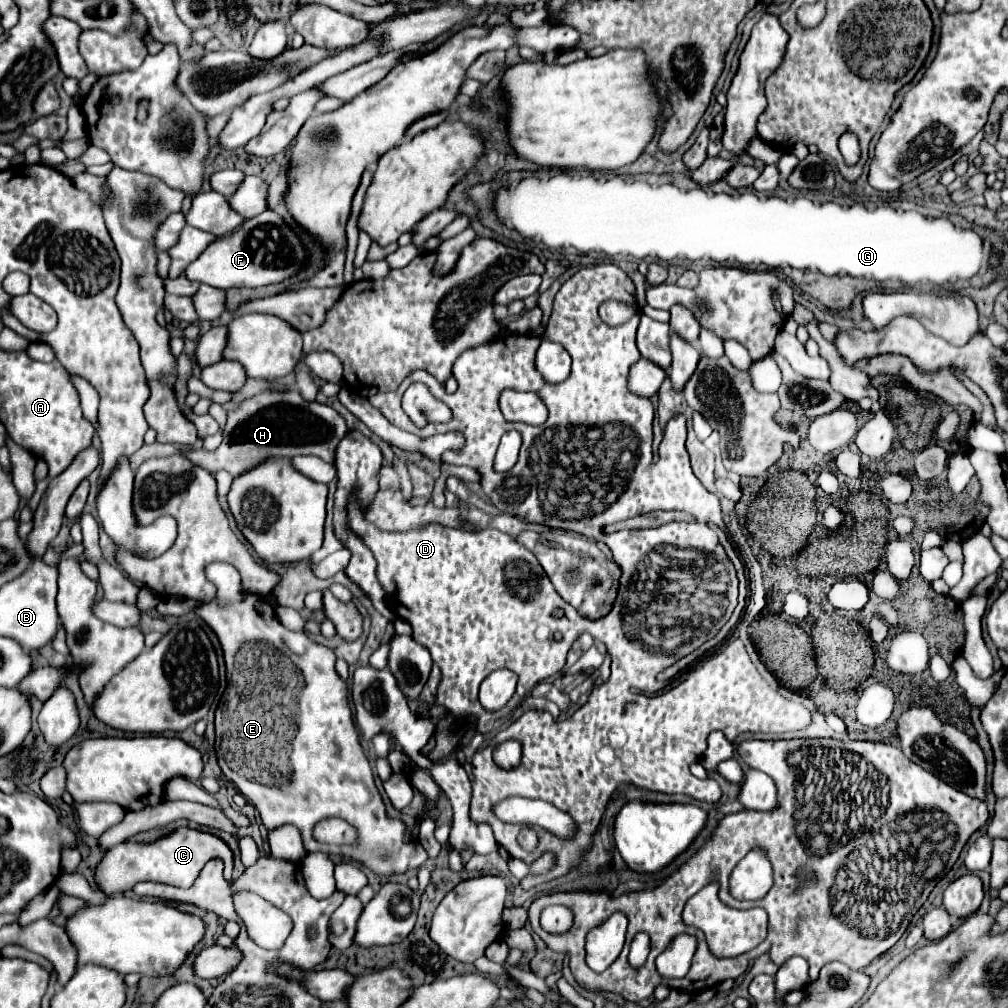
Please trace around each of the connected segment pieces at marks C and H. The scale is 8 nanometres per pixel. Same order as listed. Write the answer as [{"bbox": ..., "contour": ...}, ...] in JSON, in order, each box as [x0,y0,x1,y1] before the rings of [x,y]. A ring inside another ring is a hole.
[{"bbox":[95,828,233,896],"contour":[[[179,828],[171,836],[159,840],[159,842],[153,842],[153,844],[123,842],[123,844],[117,844],[115,848],[107,850],[95,870],[95,882],[97,882],[99,890],[103,890],[107,896],[123,894],[123,892],[131,890],[137,882],[147,882],[147,880],[171,884],[177,888],[189,888],[195,882],[195,878],[199,876],[205,862],[209,862],[213,858],[223,860],[225,878],[231,882],[233,854],[227,848],[227,844],[209,832],[199,832],[193,828]]]},{"bbox":[185,390,349,476],"contour":[[[297,390],[289,392],[261,392],[251,400],[241,402],[241,408],[229,412],[227,426],[223,430],[223,444],[215,452],[207,450],[187,450],[185,456],[215,474],[227,470],[231,476],[241,476],[261,464],[263,460],[281,456],[295,458],[301,454],[319,456],[325,462],[333,462],[337,444],[349,434],[345,418],[331,406],[319,402],[305,402]]]}]

